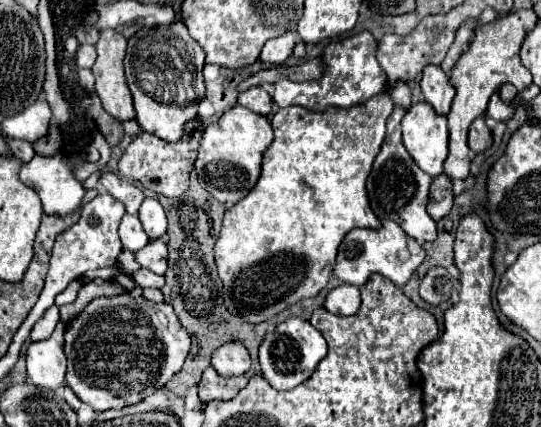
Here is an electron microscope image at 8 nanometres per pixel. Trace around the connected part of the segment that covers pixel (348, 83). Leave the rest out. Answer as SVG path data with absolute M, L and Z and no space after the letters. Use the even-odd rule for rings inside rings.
M359 33L339 43L331 43L323 53L323 61L325 61L323 79L307 81L307 83L295 83L295 81L283 79L275 83L275 95L273 95L275 103L279 107L301 105L309 111L323 111L327 105L351 107L371 99L373 95L383 91L383 83L385 83L385 73L381 71L375 59L375 47L377 47L377 41L371 33Z

